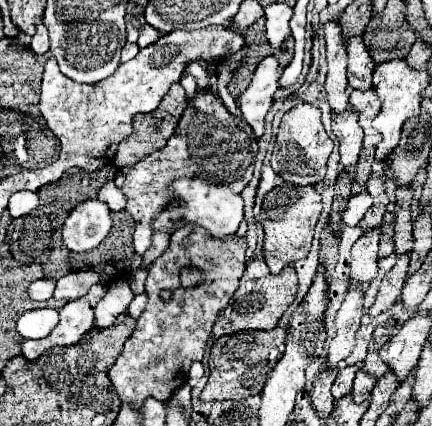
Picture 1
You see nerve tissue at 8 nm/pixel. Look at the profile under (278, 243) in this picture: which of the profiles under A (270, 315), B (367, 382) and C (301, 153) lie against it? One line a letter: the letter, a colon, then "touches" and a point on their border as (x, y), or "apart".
A: touches (269, 267)
B: apart
C: touches (293, 183)

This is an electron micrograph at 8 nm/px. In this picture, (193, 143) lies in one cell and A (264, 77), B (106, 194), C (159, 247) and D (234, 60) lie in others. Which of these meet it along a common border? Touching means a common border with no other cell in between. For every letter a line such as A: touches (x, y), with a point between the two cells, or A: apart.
A: touches (249, 125)
B: touches (122, 192)
C: touches (149, 246)
D: touches (225, 106)

